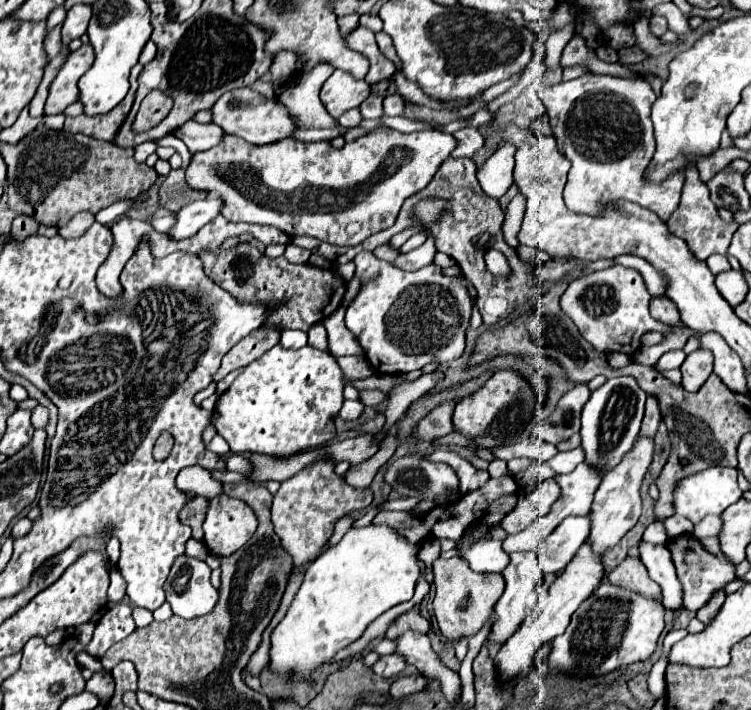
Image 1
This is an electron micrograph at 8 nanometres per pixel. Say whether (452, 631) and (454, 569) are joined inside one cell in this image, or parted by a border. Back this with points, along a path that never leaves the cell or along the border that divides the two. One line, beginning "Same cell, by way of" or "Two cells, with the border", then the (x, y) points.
Same cell, by way of (456, 627), (452, 616)

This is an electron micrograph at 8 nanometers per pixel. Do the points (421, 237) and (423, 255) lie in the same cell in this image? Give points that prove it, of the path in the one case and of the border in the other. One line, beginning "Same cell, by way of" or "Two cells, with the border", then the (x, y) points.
Two cells, with the border (400, 254), (407, 254), (407, 252), (411, 252), (411, 250), (419, 248), (419, 246), (422, 246), (429, 237)

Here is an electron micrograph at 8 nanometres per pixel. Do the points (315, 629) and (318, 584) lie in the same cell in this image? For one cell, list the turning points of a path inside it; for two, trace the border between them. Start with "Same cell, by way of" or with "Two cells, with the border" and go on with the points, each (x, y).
Same cell, by way of (318, 617)

